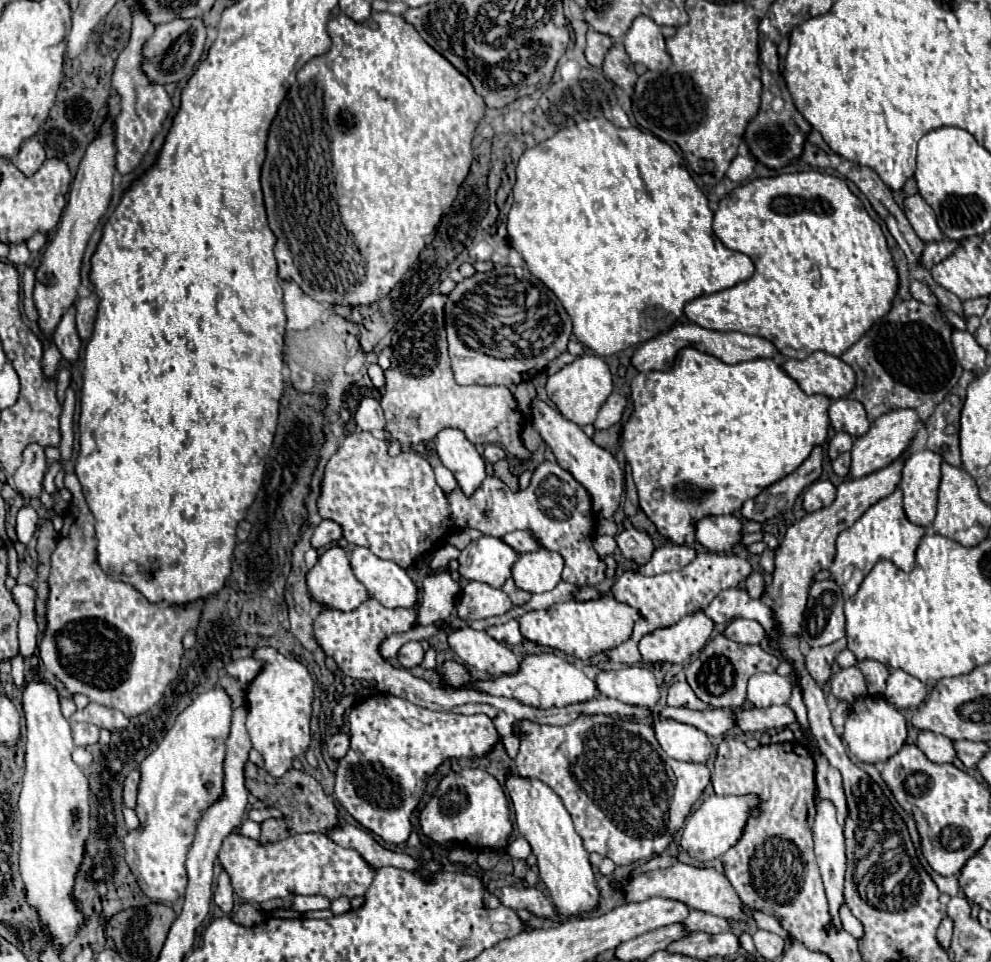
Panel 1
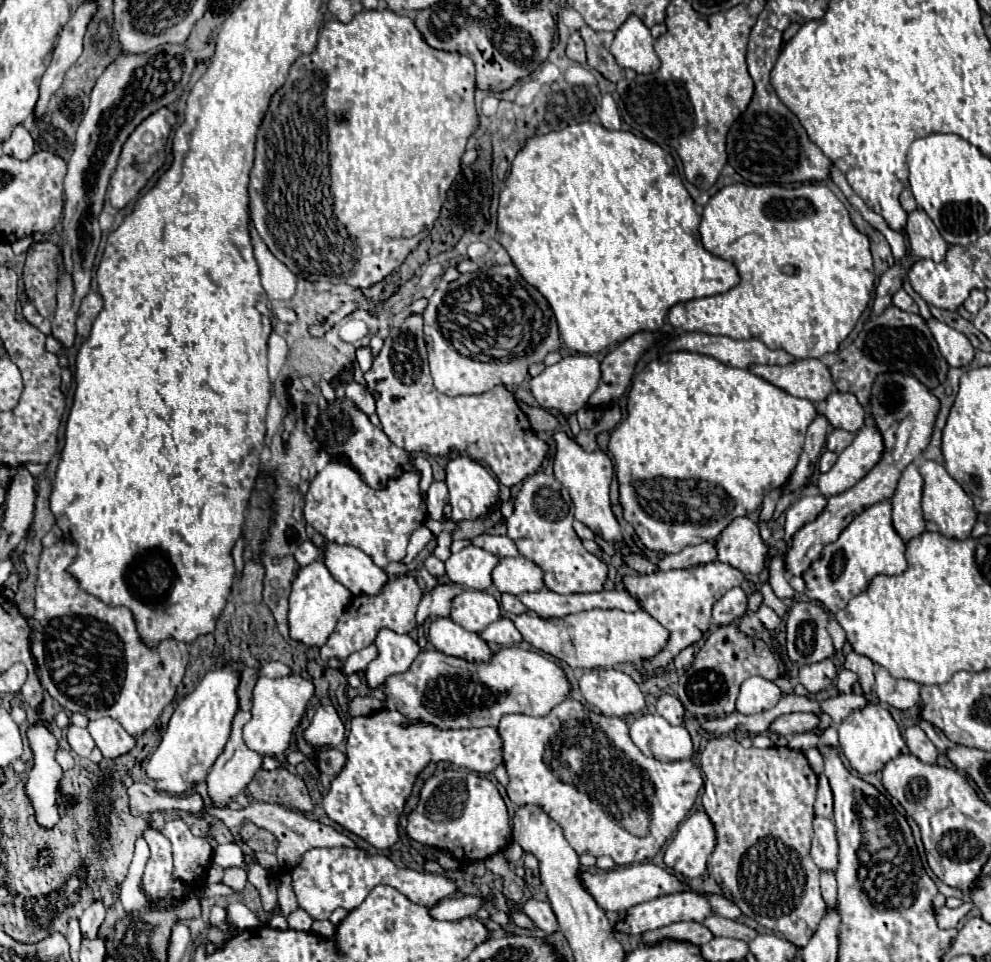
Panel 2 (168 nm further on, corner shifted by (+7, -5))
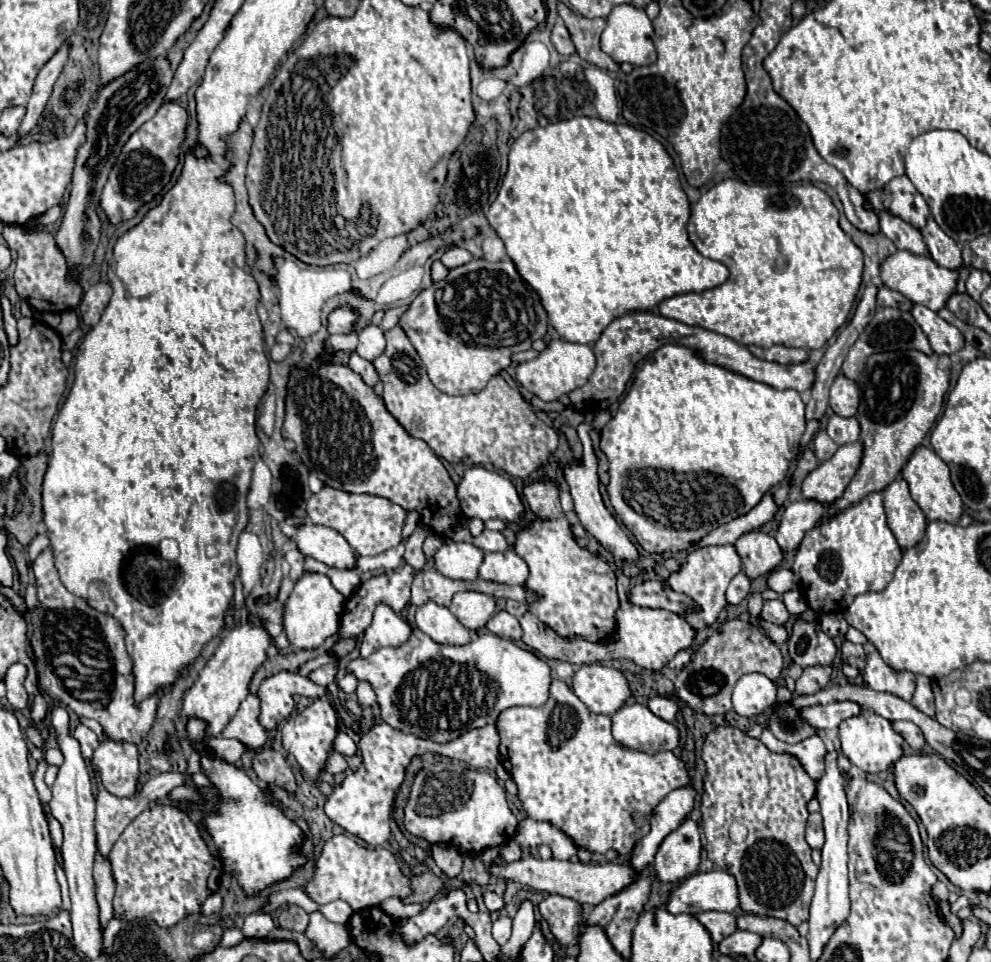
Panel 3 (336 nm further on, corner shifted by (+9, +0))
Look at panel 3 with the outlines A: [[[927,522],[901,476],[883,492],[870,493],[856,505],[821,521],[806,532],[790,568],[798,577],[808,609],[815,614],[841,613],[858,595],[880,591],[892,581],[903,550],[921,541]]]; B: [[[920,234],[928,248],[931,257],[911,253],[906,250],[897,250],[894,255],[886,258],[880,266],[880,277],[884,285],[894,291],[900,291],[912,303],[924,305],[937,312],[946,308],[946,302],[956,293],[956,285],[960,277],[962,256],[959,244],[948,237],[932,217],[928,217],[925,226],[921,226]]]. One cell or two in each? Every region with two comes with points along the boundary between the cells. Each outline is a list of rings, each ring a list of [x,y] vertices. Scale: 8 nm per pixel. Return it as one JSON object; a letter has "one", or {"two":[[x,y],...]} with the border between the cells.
{"A":{"two":[[883,492],[883,509],[887,526],[903,549]]},"B":{"two":[[930,257],[946,268],[959,268]]}}

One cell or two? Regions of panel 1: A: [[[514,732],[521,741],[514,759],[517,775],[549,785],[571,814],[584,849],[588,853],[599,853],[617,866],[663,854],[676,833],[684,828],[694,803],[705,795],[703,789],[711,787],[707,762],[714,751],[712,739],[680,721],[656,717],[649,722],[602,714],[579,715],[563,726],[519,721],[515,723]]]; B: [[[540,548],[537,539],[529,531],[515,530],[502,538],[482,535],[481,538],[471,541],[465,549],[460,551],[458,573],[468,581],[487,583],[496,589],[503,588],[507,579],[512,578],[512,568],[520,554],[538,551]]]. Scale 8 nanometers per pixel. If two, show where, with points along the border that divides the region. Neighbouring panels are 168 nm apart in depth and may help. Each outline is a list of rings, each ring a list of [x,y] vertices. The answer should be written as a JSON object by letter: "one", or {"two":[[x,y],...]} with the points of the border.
{"A":{"two":[[651,722],[658,744],[670,756],[676,760],[706,764]]},"B":{"two":[[501,540],[511,547],[520,553]]}}

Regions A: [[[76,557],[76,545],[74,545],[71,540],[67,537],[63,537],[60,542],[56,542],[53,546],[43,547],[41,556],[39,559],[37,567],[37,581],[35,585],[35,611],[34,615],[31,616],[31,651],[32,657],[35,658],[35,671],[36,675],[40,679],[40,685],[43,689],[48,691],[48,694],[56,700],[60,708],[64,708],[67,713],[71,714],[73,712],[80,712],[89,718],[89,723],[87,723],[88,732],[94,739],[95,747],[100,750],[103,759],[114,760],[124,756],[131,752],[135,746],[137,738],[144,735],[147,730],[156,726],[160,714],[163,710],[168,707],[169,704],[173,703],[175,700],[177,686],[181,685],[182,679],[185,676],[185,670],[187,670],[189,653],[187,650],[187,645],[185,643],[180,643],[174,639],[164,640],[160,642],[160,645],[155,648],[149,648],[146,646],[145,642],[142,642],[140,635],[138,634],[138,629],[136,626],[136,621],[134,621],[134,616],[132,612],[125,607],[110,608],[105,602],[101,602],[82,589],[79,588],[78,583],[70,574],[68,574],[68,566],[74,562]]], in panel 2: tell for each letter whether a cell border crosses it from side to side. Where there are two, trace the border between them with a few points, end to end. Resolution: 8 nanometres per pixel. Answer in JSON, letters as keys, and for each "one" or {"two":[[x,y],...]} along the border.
{"A":{"two":[[89,721],[105,716],[112,717],[136,739]]}}

